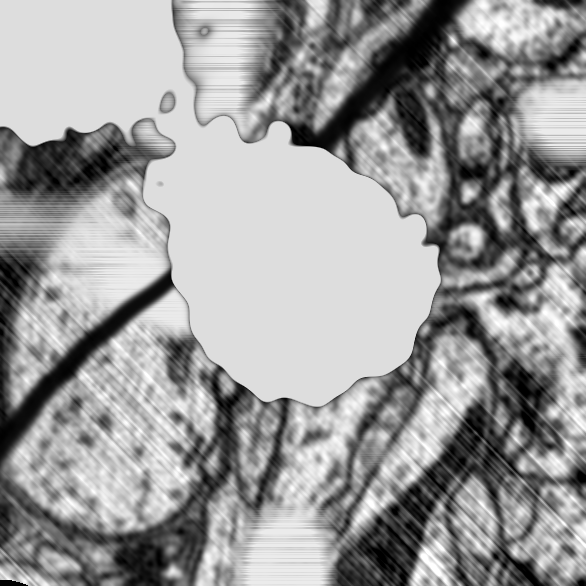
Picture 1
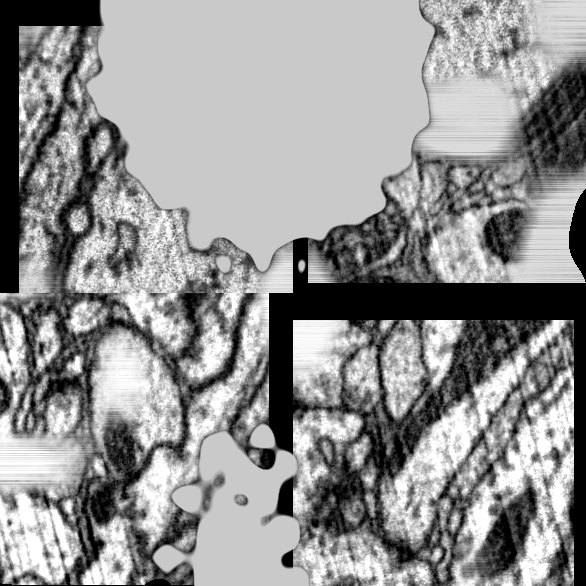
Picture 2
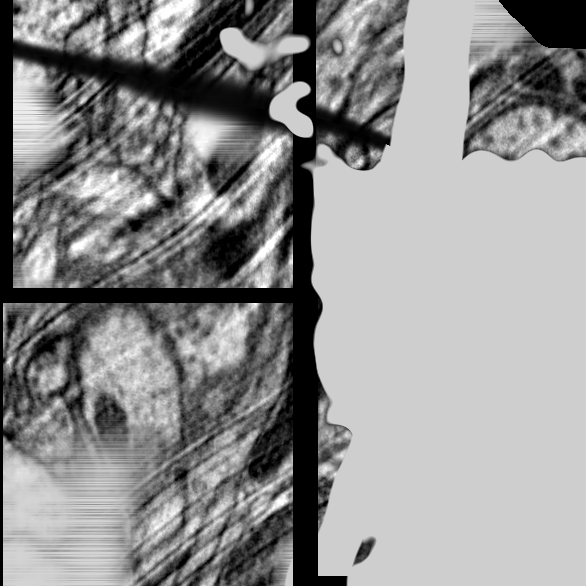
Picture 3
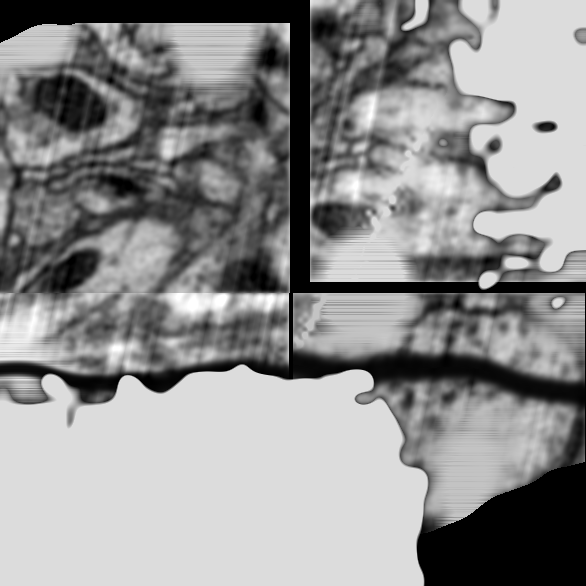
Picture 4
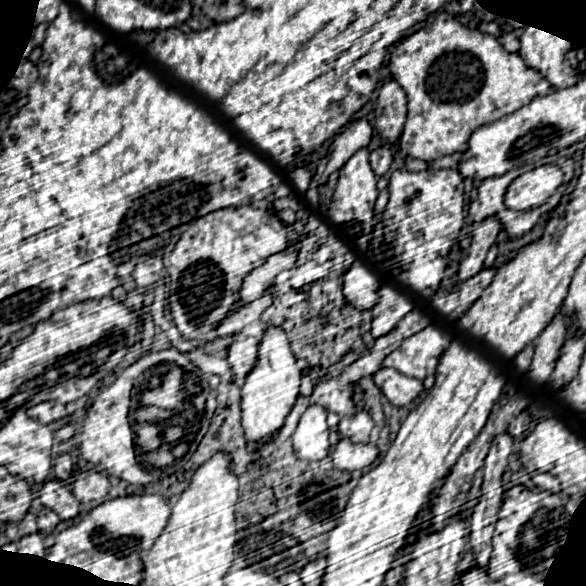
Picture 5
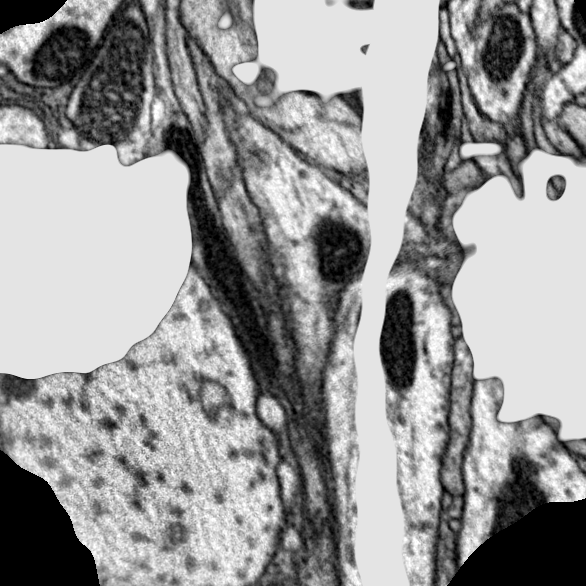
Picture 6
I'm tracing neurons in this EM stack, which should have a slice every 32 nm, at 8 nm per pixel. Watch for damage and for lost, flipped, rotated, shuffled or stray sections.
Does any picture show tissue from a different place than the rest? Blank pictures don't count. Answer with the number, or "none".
5

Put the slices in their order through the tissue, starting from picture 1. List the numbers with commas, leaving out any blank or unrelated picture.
1, 2, 3, 4, 6

